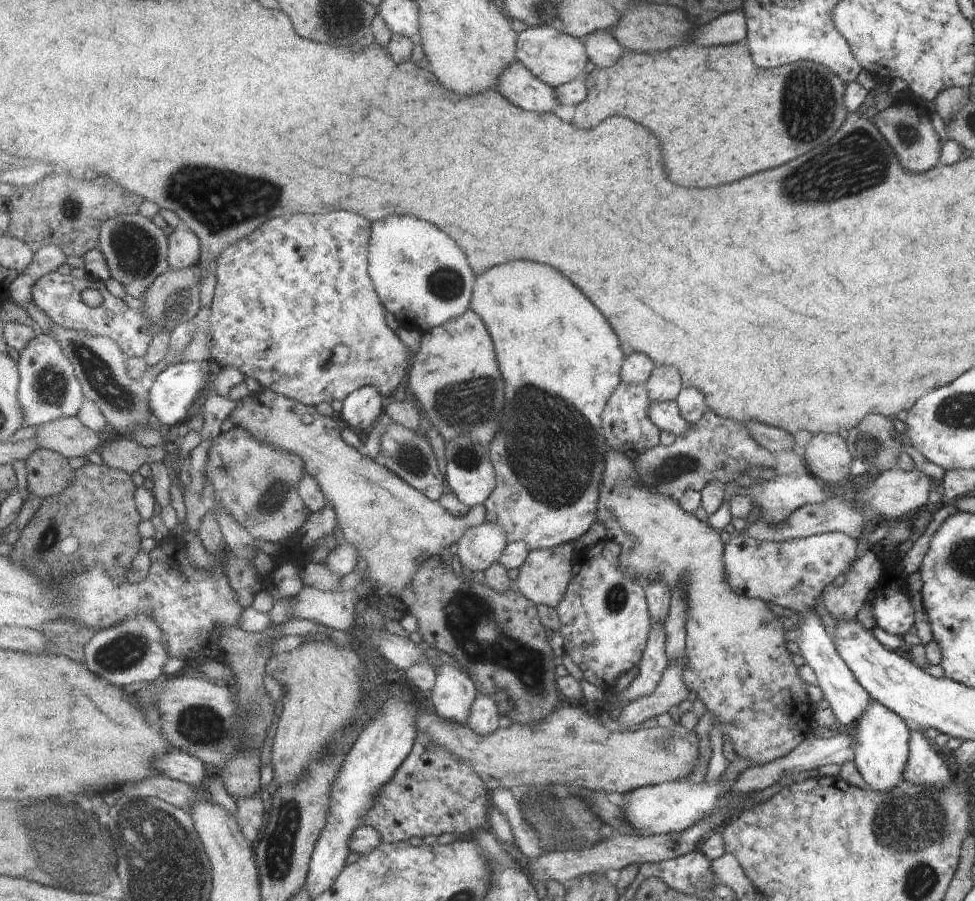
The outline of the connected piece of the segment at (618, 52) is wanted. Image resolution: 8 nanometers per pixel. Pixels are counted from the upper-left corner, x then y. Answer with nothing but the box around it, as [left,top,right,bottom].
[582,31,626,66]

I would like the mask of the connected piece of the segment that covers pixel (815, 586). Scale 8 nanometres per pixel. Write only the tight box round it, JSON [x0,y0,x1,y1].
[723,532,860,612]

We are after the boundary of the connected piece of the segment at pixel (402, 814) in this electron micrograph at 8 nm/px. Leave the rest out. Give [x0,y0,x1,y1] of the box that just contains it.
[363,734,490,843]

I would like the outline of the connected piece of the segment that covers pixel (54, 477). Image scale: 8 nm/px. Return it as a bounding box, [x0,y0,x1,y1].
[25,449,75,499]

